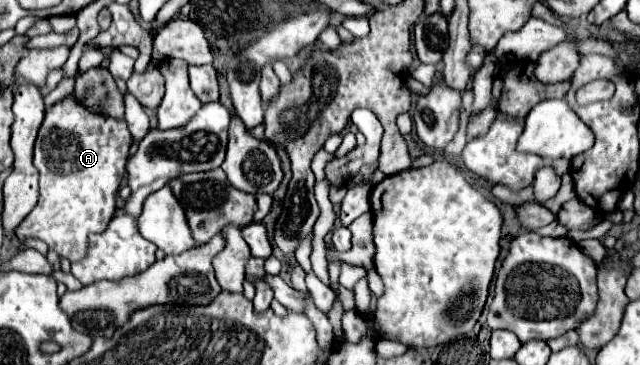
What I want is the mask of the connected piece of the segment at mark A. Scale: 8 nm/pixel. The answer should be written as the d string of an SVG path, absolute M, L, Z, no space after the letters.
M73 93L49 107L35 141L33 161L41 173L41 197L37 207L19 225L17 239L41 239L71 263L83 259L89 235L101 233L115 215L117 189L125 175L129 147L131 133L125 119L113 119L101 113L101 109L85 109Z

